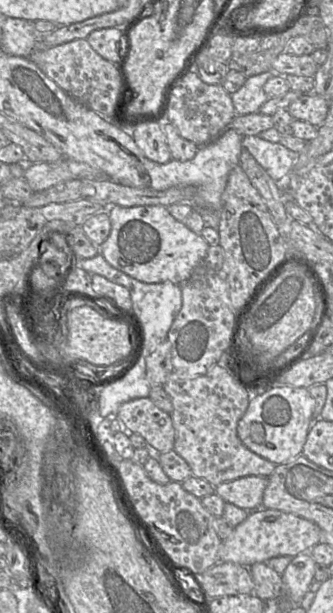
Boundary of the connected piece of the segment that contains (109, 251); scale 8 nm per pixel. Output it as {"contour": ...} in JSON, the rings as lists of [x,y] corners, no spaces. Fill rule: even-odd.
{"contour":[[[111,206],[108,210],[111,232],[100,246],[100,254],[117,270],[144,283],[171,282],[182,285],[205,258],[209,245],[200,234],[191,231],[168,212],[167,206]]]}

